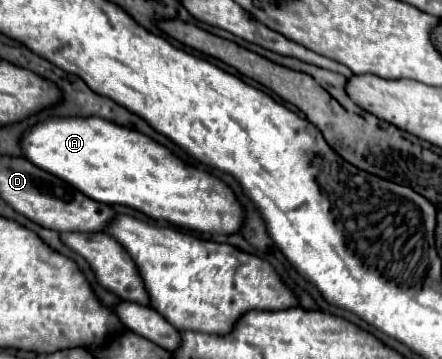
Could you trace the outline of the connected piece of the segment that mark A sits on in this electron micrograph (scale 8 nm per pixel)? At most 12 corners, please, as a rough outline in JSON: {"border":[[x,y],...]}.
{"border":[[99,117],[23,135],[99,203],[201,233],[245,221],[231,187]]}

